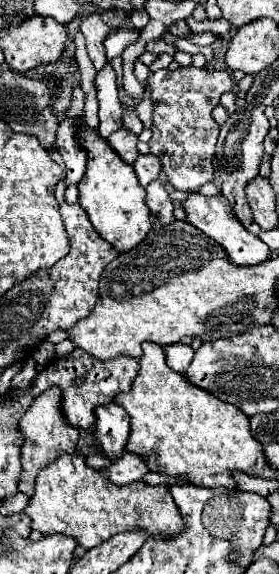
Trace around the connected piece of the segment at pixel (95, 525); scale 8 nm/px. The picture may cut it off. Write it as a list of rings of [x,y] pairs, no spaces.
[[[62,454],[56,462],[40,470],[36,476],[36,492],[24,512],[32,518],[32,530],[44,536],[70,536],[86,550],[120,532],[146,530],[150,536],[174,538],[186,528],[168,486],[148,486],[144,482],[116,486],[98,470],[88,468],[82,454]]]

